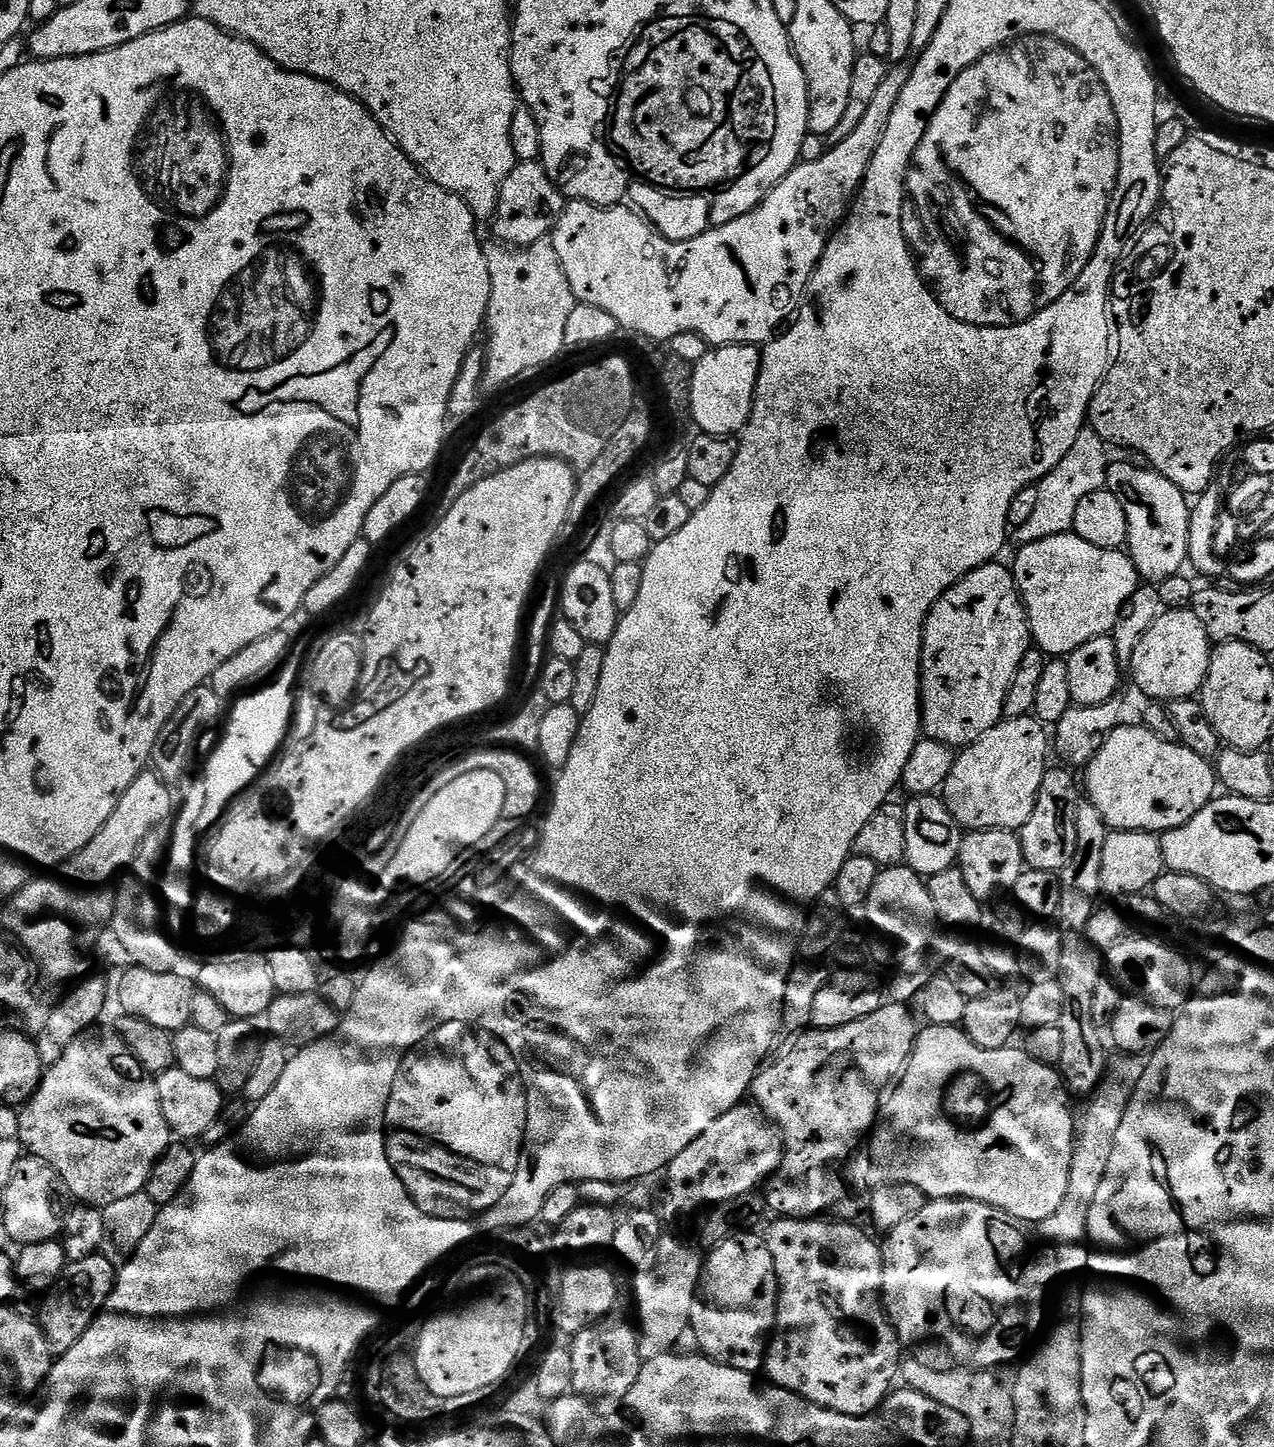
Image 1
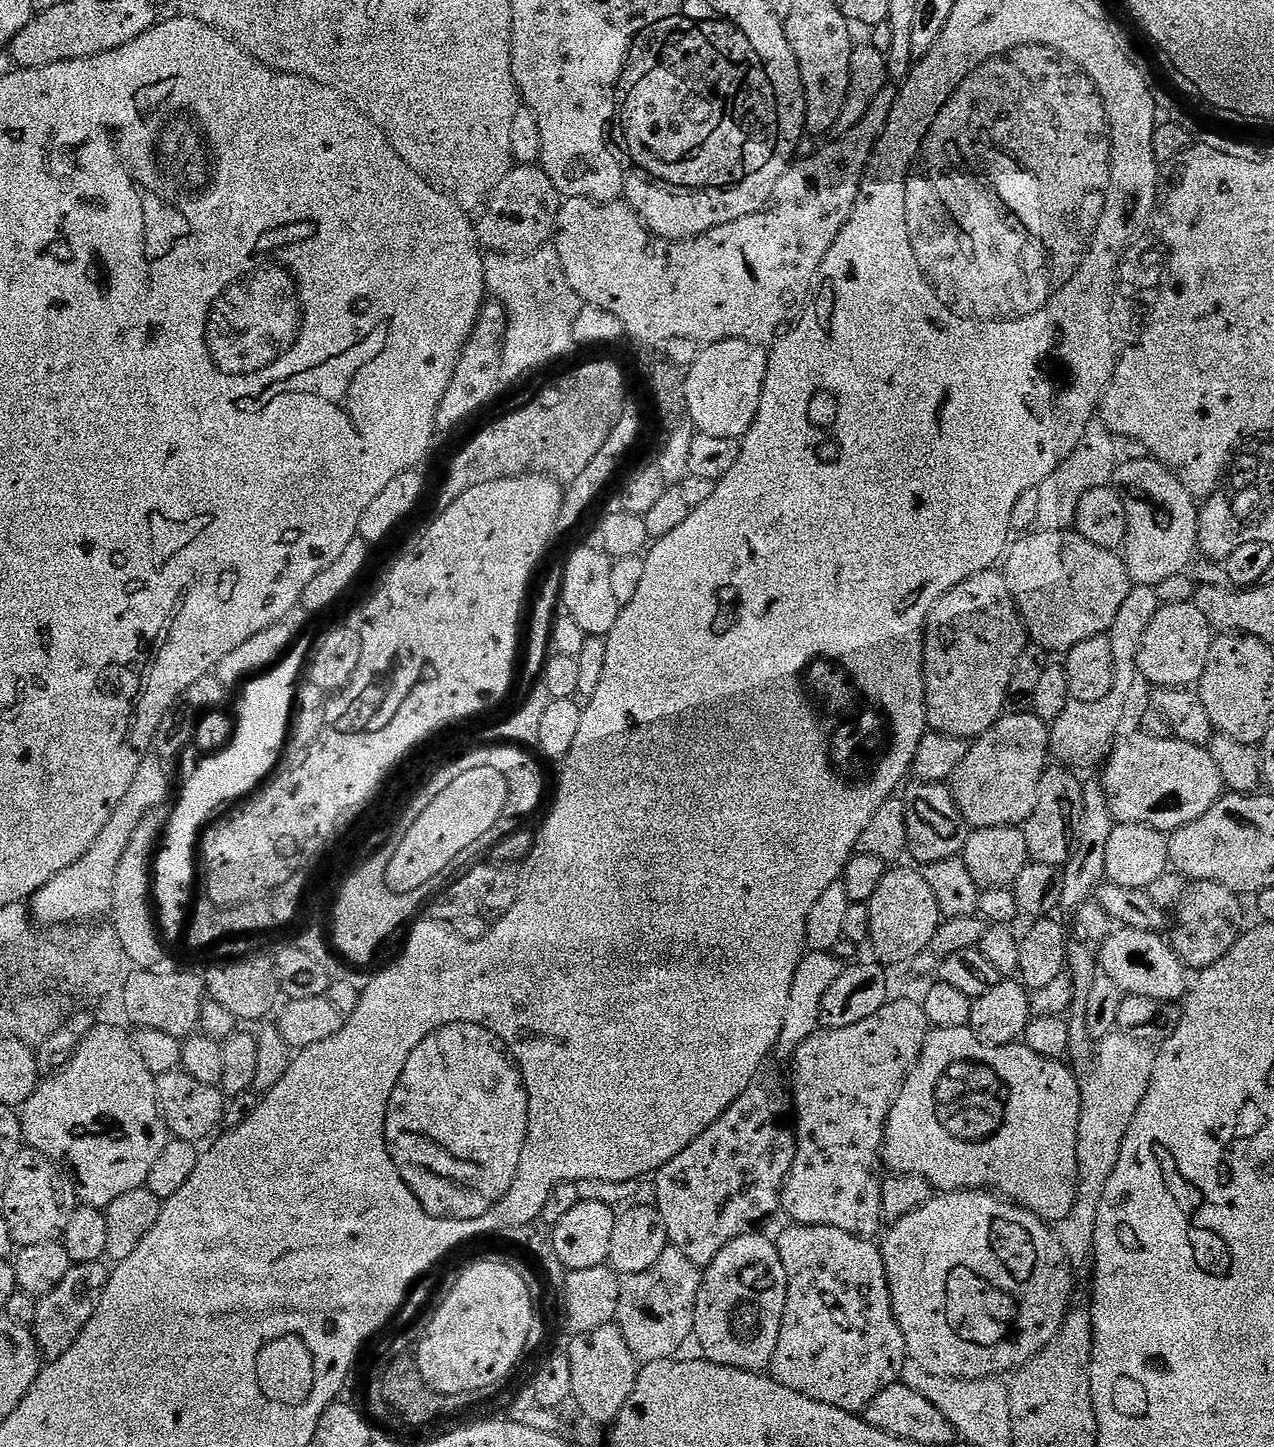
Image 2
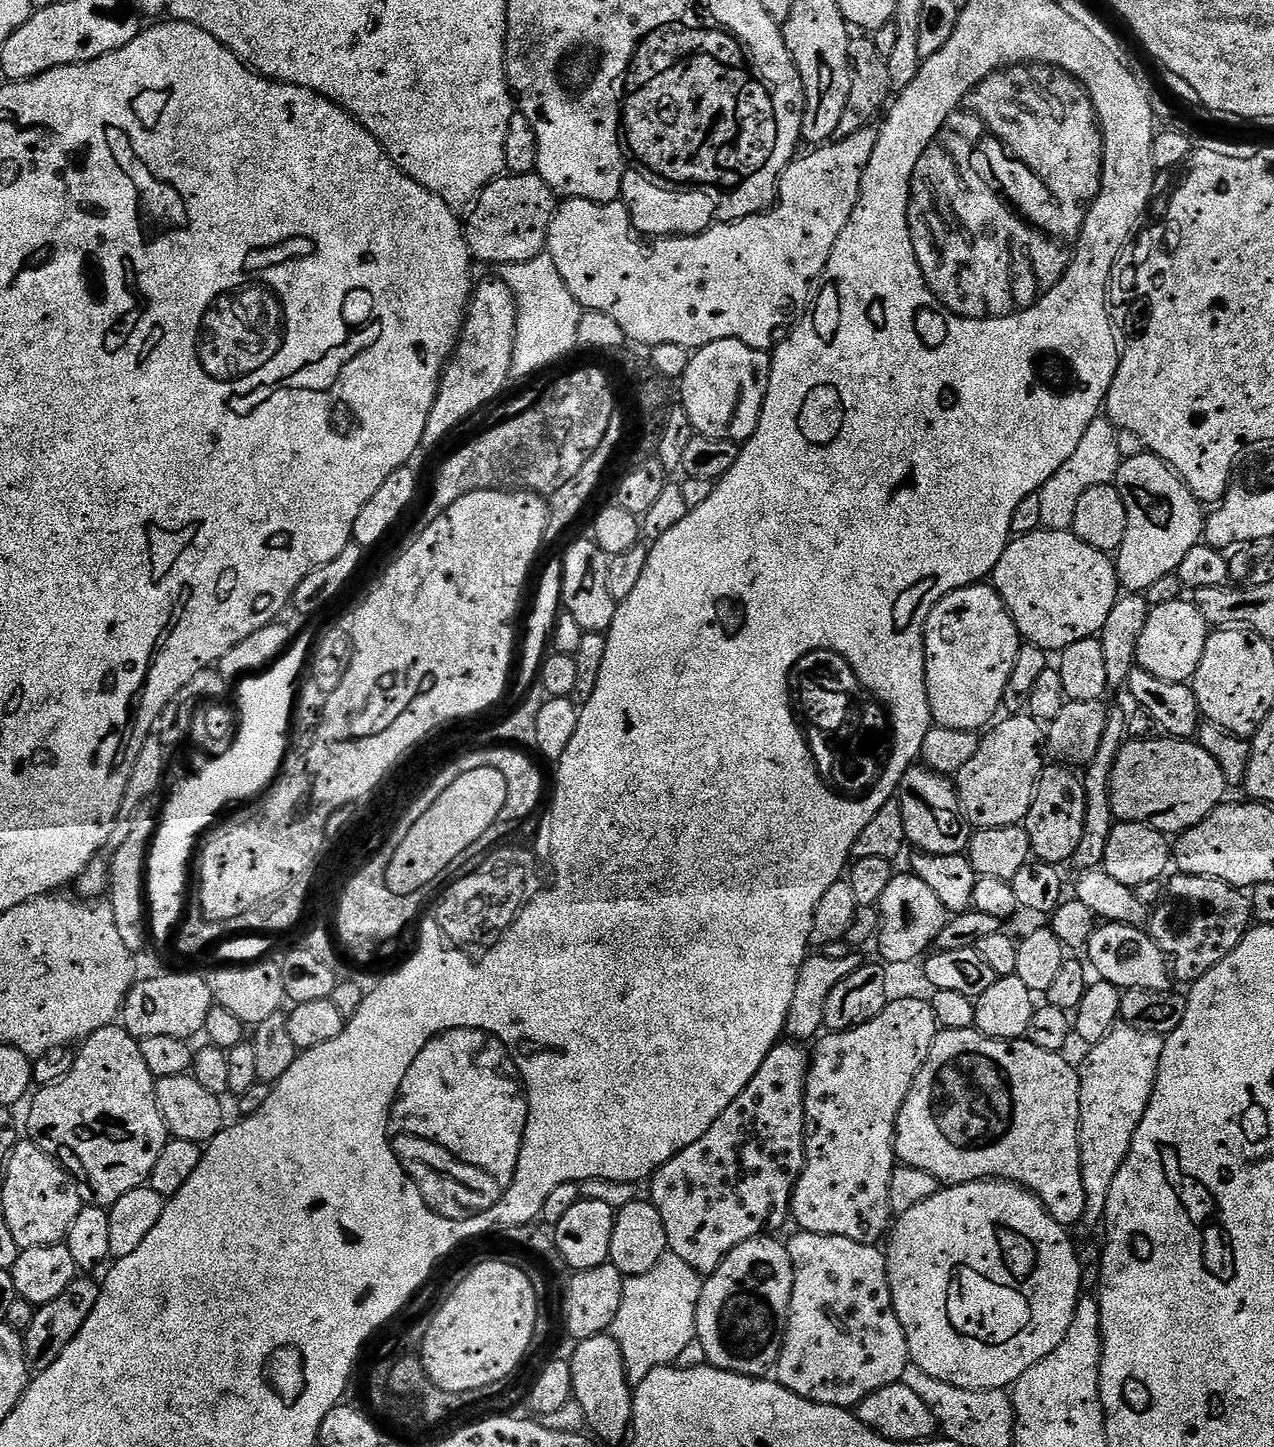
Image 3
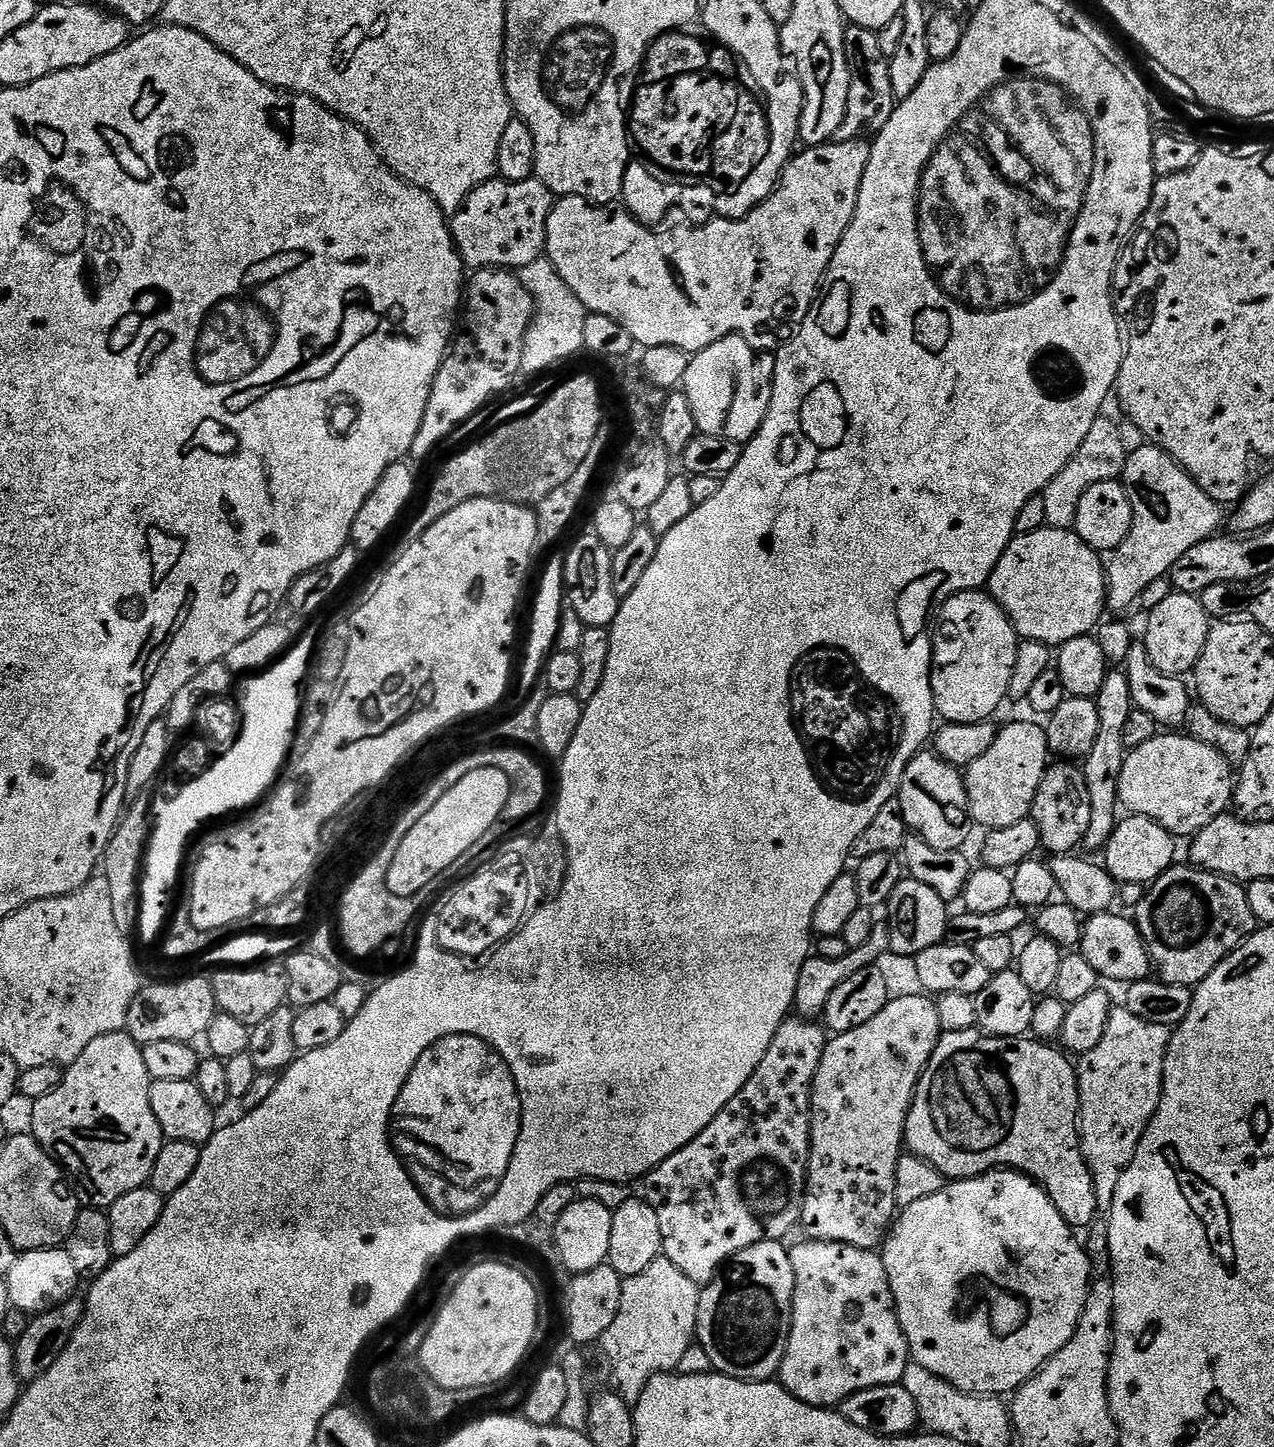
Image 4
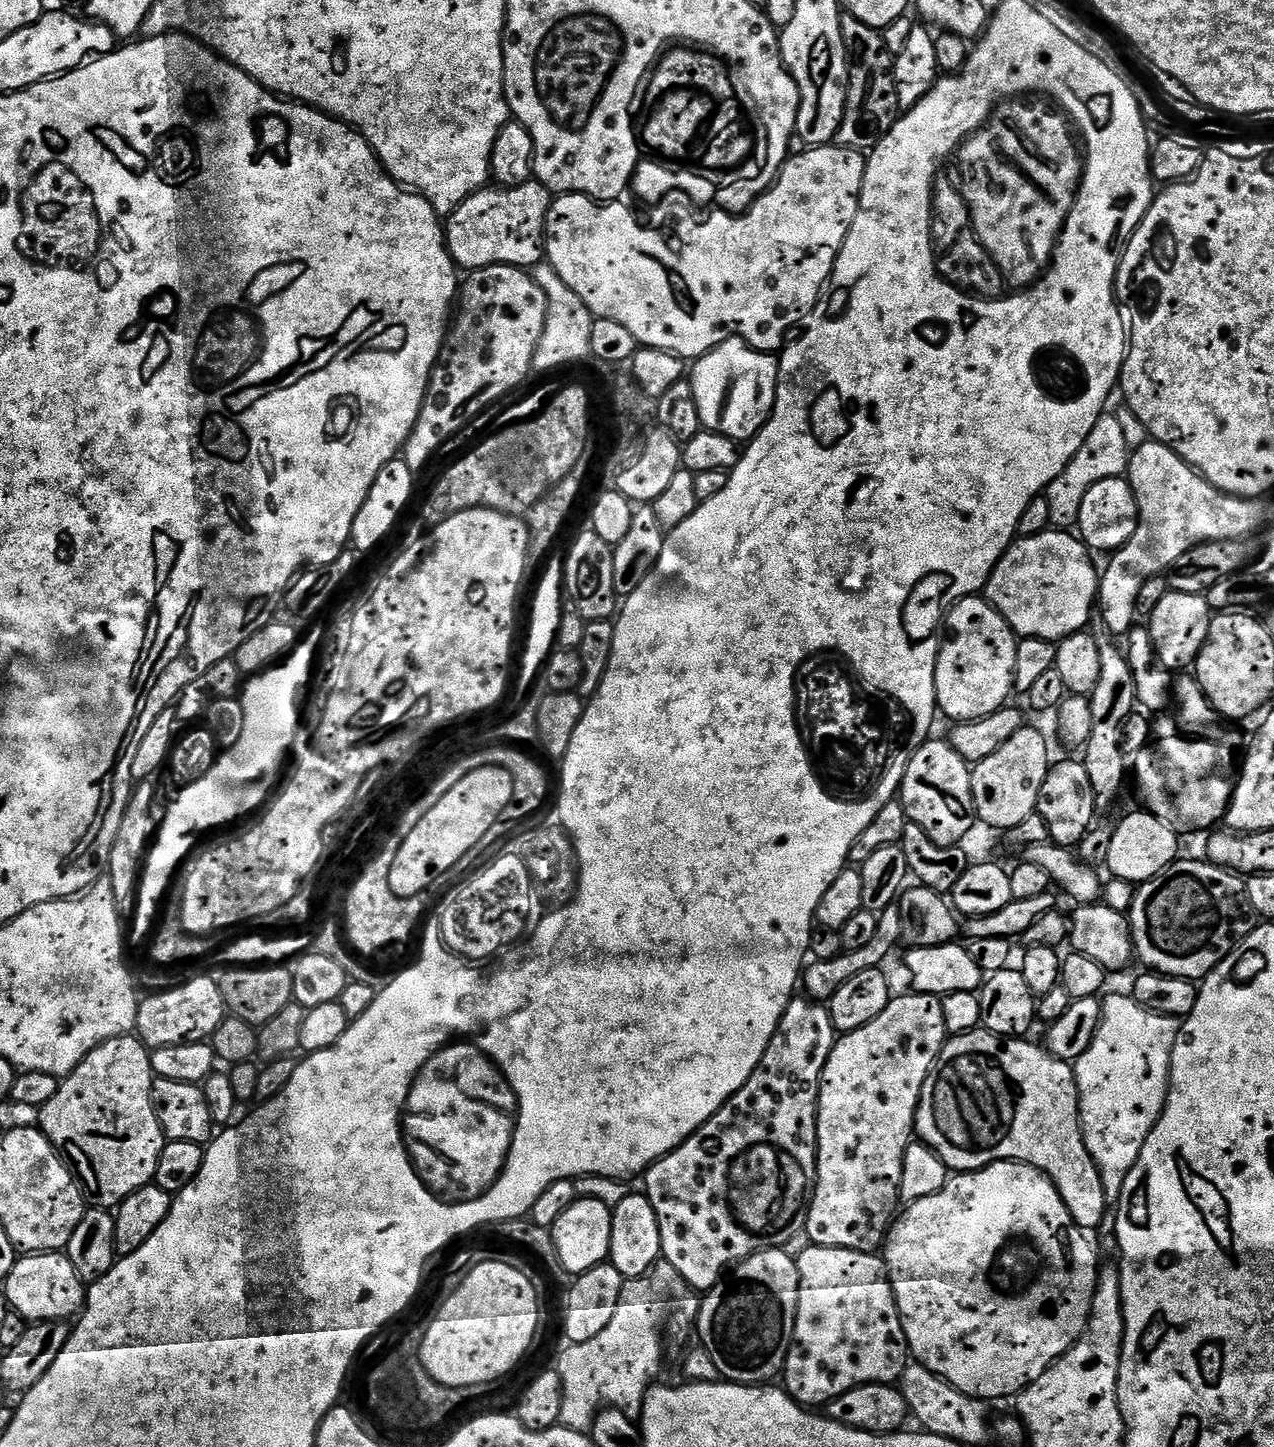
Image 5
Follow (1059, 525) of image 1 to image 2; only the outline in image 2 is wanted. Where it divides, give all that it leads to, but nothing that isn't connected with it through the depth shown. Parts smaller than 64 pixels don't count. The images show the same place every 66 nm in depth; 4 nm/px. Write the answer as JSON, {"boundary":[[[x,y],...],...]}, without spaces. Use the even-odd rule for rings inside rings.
{"boundary":[[[1099,418],[1092,419],[1086,426],[1078,446],[1060,463],[1058,470],[1041,482],[1038,488],[1038,522],[1036,528],[1042,532],[1067,532],[1075,525],[1078,514],[1078,502],[1090,490],[1109,487],[1116,473],[1117,462],[1114,458],[1114,440],[1112,431]]]}

